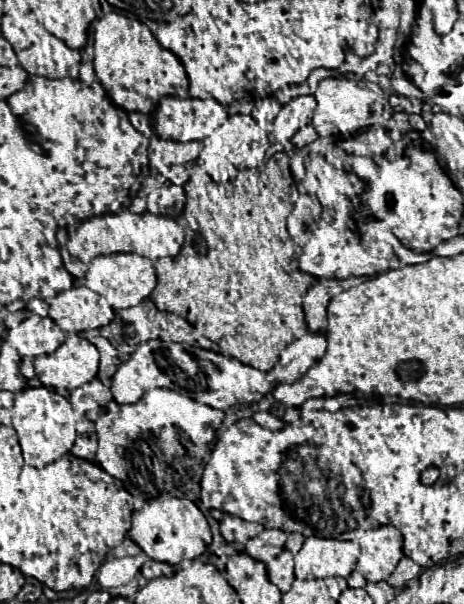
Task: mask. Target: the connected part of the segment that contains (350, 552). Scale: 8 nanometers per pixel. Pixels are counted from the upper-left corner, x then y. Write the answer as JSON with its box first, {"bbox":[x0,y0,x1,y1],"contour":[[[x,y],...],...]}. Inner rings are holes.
{"bbox":[294,536,358,580],"contour":[[[310,536],[294,556],[296,580],[340,576],[348,578],[358,560],[358,546],[348,540]]]}

